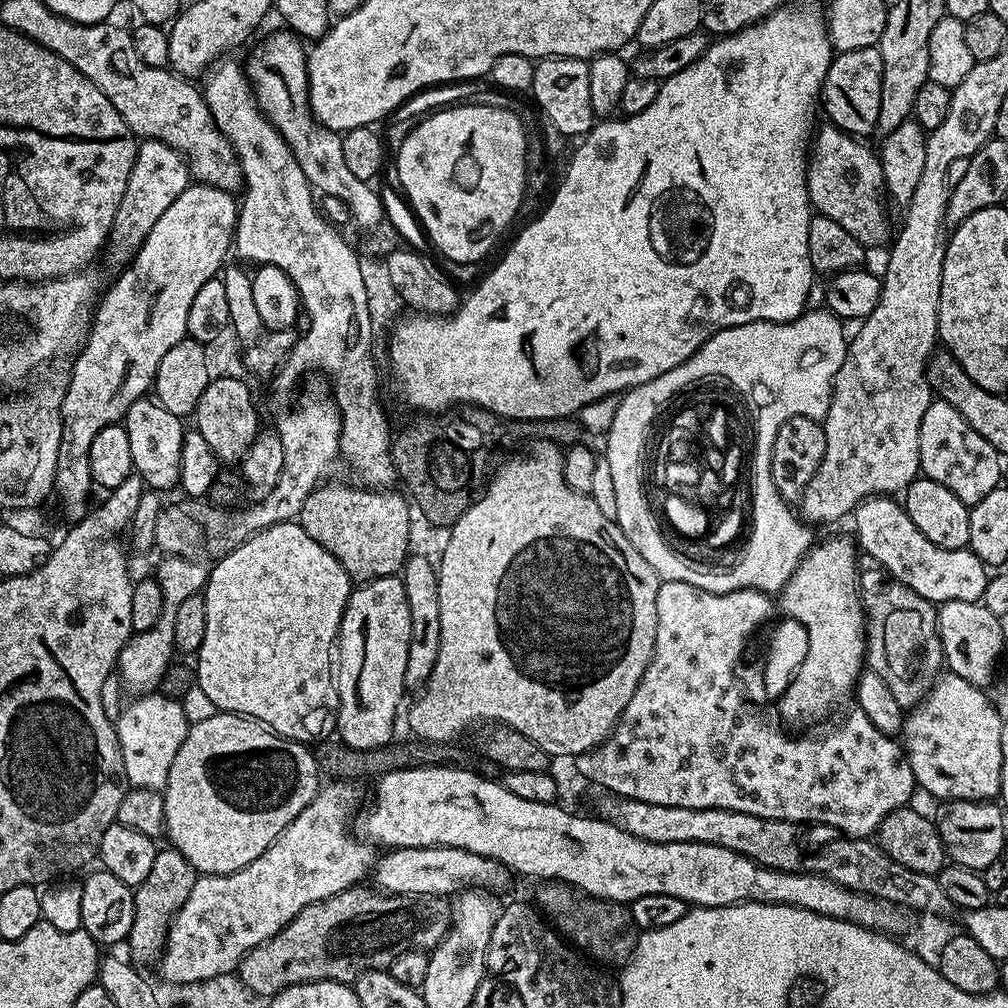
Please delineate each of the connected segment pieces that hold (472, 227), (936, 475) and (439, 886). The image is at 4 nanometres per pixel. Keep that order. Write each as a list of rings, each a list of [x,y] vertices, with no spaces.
[[[465,102],[445,106],[421,119],[396,152],[396,176],[412,203],[411,211],[427,222],[436,236],[436,244],[448,252],[448,262],[472,264],[496,244],[496,239],[516,216],[526,193],[528,171],[528,136],[524,124],[508,106],[486,106]]]
[[[939,398],[933,399],[931,406],[922,417],[922,430],[918,438],[920,451],[920,470],[927,479],[946,486],[950,494],[969,506],[982,502],[990,490],[1001,487],[1000,463],[1002,457],[999,452],[950,406]]]
[[[393,848],[385,851],[385,853],[385,856],[381,855],[377,859],[370,876],[371,879],[376,879],[377,885],[375,884],[375,887],[381,893],[390,896],[438,896],[448,898],[461,890],[504,888],[508,884],[508,876],[510,877],[510,870],[506,865],[486,858],[482,854],[470,854],[470,850],[458,850],[457,848]]]

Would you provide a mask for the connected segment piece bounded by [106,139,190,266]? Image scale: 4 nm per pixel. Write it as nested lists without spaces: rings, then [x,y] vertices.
[[[143,139],[136,150],[134,166],[130,170],[130,182],[126,182],[126,194],[114,214],[112,229],[108,235],[106,256],[112,264],[127,266],[136,257],[136,251],[146,242],[146,234],[154,230],[154,222],[166,214],[170,202],[182,194],[190,183],[188,162],[184,155],[160,140]]]

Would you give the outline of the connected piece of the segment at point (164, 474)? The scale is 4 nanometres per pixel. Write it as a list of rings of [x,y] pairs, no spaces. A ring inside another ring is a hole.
[[[141,398],[130,406],[124,415],[122,427],[130,438],[130,458],[135,475],[143,478],[145,485],[152,490],[176,488],[180,482],[180,459],[182,442],[186,431],[185,421],[170,414],[152,398]]]

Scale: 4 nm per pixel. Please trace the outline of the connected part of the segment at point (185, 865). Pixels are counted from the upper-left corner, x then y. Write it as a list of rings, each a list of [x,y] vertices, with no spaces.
[[[164,846],[157,851],[154,866],[150,870],[146,882],[134,889],[134,926],[130,926],[130,934],[126,941],[127,955],[133,964],[145,966],[155,965],[164,955],[164,943],[168,940],[168,925],[173,916],[190,898],[190,890],[194,890],[194,882],[198,873],[177,848]]]

